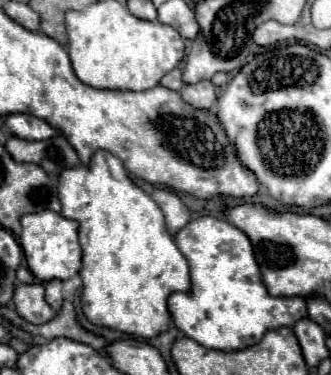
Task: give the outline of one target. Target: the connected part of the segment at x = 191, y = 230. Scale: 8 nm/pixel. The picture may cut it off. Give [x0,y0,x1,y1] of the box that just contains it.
[169,217,307,351]

